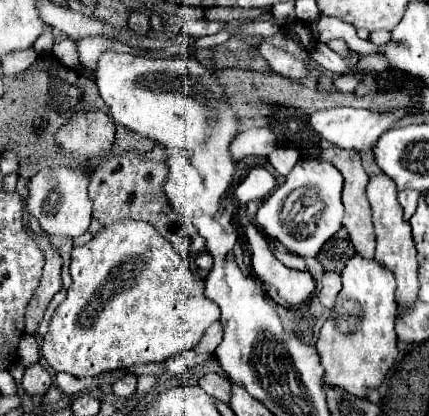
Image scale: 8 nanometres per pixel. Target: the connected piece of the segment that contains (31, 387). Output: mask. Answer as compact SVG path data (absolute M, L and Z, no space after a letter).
M30 364L26 368L24 378L22 378L22 386L30 396L44 394L51 384L50 372L42 364Z

